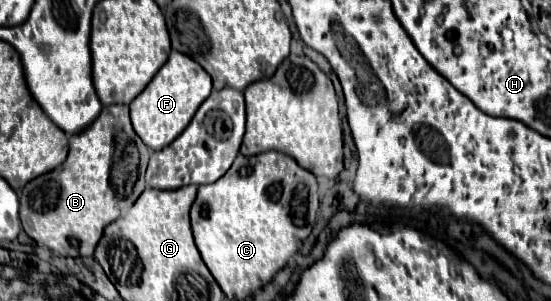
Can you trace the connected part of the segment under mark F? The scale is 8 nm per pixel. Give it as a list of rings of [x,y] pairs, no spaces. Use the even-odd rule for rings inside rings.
[[[173,50],[167,64],[155,74],[149,86],[131,102],[131,122],[139,138],[153,150],[169,146],[191,122],[197,108],[209,98],[211,76],[189,56]]]

